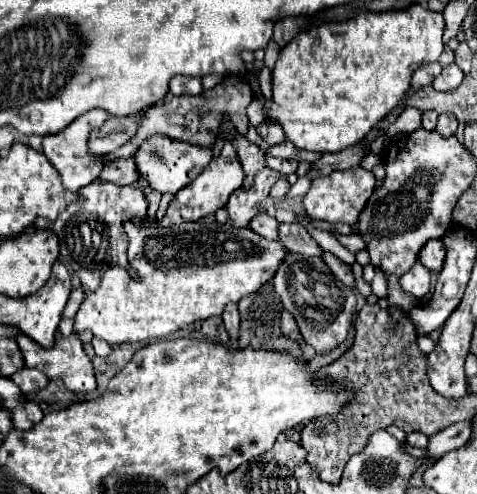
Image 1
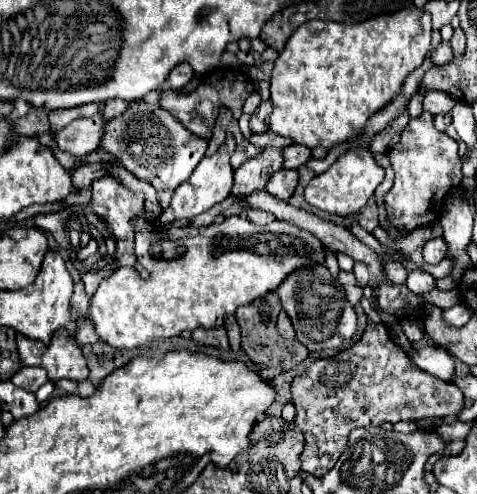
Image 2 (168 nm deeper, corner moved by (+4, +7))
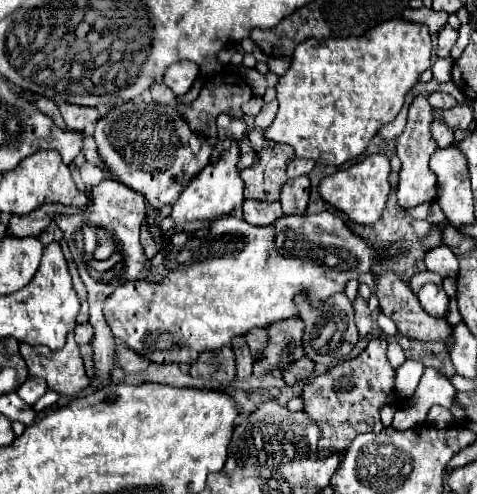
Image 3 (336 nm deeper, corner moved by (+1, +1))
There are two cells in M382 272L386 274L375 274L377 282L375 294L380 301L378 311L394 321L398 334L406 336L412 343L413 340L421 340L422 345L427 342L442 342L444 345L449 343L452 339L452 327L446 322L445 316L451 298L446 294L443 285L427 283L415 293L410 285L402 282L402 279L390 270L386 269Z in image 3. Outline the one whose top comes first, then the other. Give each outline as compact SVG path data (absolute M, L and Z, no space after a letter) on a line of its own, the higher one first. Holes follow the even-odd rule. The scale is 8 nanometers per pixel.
M388 269L382 272L386 272L386 274L375 274L377 282L375 294L380 301L378 311L383 312L384 315L394 321L398 334L406 336L412 343L414 343L413 340L421 340L420 344L422 345L427 342L442 342L444 345L449 343L452 339L452 327L446 322L446 319L428 314L428 311L420 305L417 293L411 290L410 285L402 282L399 276Z
M424 284L417 295L420 305L428 311L428 314L437 318L445 318L451 298L446 294L443 285Z

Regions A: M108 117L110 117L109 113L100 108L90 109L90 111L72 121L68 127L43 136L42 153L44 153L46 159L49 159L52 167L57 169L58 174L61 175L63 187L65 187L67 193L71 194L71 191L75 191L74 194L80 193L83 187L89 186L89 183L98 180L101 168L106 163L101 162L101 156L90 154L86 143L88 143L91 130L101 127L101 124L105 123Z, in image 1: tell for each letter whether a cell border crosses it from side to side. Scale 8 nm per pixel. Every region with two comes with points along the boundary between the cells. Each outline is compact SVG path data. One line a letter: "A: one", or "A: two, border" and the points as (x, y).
A: one

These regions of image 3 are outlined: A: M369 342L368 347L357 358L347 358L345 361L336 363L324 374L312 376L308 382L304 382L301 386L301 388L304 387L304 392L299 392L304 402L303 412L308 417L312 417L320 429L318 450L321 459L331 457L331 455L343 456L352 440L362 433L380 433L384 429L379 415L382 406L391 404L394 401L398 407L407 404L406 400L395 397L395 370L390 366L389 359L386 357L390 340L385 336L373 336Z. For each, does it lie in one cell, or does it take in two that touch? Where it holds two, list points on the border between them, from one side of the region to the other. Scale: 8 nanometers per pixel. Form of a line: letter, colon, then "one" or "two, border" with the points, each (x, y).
A: one

